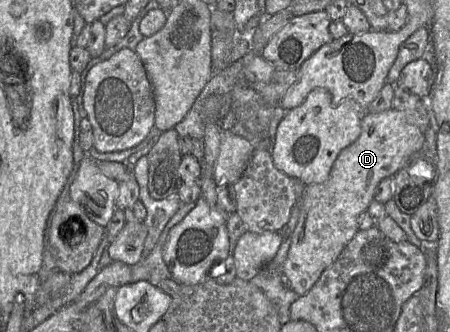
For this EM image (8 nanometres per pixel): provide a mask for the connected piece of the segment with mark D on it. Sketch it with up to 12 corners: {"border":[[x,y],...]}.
{"border":[[366,113],[328,179],[305,185],[283,265],[307,294],[356,235],[378,184],[421,155],[423,132]]}

